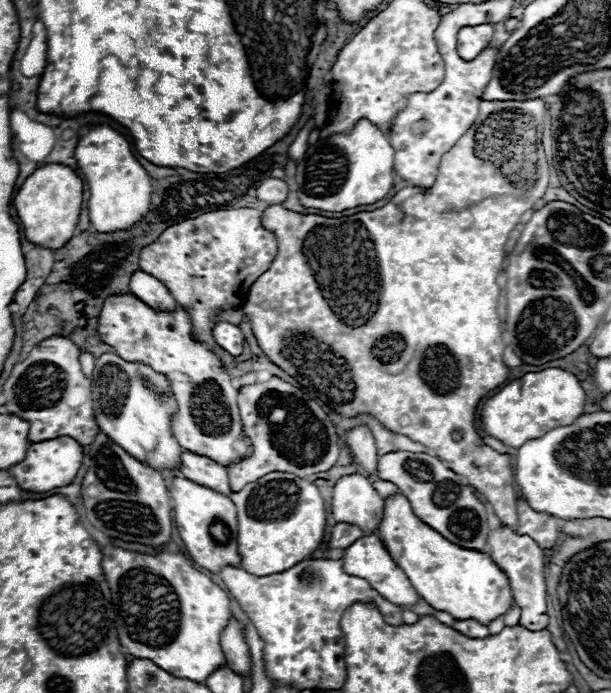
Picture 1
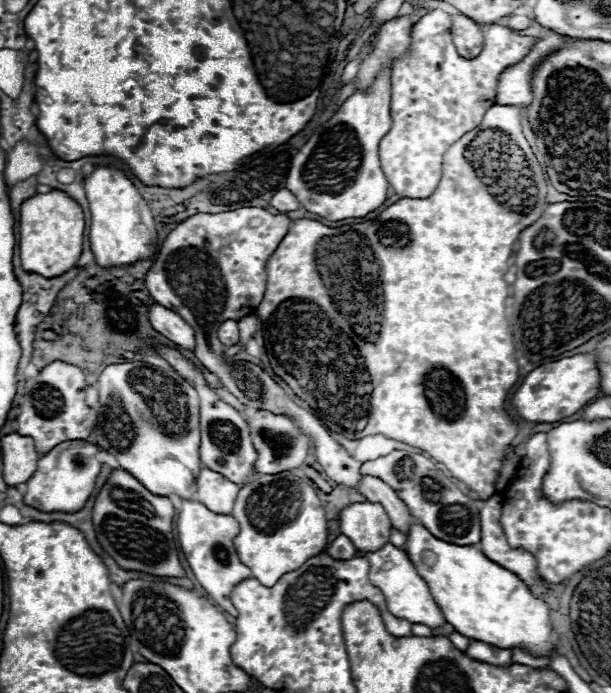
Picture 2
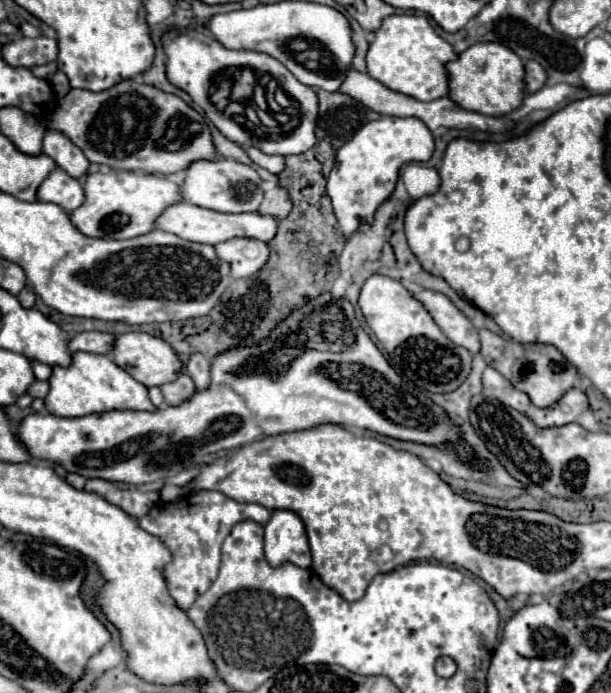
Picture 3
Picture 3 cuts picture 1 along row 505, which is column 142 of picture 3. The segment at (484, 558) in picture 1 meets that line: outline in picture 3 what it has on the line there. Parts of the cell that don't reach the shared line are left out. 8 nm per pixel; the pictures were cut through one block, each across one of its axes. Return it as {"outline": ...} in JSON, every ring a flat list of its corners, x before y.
{"outline":[[74,352,70,366,52,366,50,390,44,398,46,410,56,416,86,416,106,410,156,410,148,398,146,386,136,382,126,370,116,366,104,354]]}

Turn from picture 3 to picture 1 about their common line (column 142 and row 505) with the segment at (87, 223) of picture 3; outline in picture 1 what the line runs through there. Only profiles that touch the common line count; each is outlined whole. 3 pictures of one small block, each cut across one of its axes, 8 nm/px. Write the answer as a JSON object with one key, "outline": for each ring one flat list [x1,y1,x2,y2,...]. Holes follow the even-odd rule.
{"outline":[[174,478,174,484,170,488,170,498,172,498,172,508,174,508,174,520,178,534,186,546,186,552,194,564,200,568,206,568,212,574,220,574,222,568,234,566,240,568,240,554,236,546,236,508,234,502,210,488,202,488,200,484,194,484,192,480,186,478],[212,524,222,524,226,530,226,546,218,544,212,534,210,526]]}

